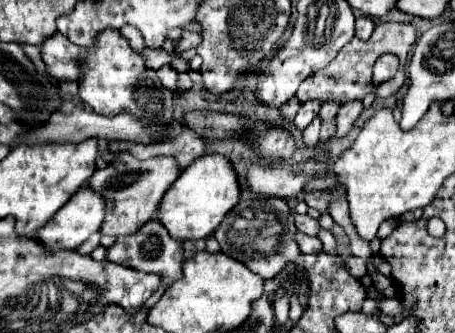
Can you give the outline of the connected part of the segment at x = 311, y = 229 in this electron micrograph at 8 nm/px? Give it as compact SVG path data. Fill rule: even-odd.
M290 205L290 209L292 209L294 223L296 223L296 229L298 229L298 231L302 231L302 233L306 233L306 235L316 235L316 233L318 233L320 225L318 225L316 219L312 219L310 215L300 215L300 213L296 213L296 209L294 209L292 205Z

